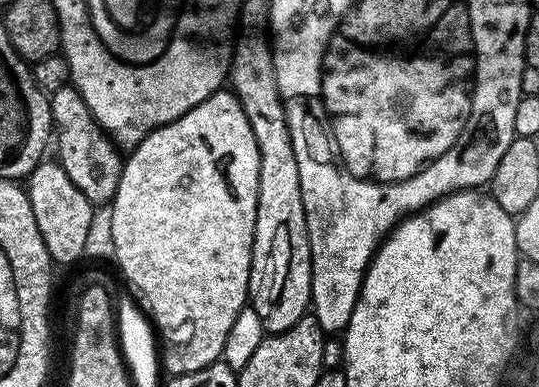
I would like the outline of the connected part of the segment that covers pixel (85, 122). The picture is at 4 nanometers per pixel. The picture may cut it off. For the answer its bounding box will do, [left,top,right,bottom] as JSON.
[49,85,124,206]

